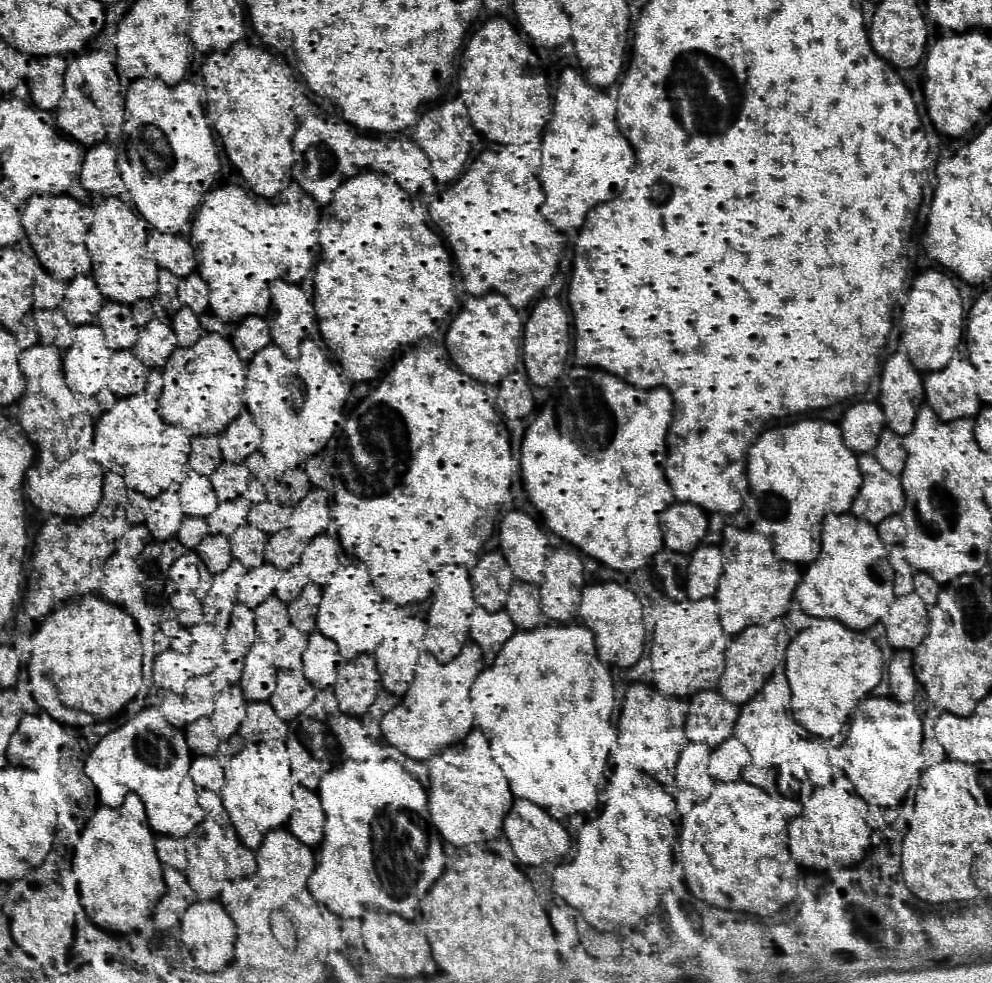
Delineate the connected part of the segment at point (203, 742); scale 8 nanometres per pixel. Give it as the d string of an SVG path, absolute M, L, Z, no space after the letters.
M198 718L194 722L190 722L186 726L186 734L188 734L188 746L190 750L200 756L200 754L214 754L218 748L218 740L210 734L208 730L208 718Z

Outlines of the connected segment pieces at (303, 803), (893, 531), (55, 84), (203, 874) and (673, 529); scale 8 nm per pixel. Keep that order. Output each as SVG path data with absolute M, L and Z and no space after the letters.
M298 786L294 792L294 814L290 816L288 820L288 830L300 840L304 842L306 846L312 846L312 844L318 844L322 840L322 834L324 830L314 822L314 810L310 806L310 800L308 800L308 792L304 786Z
M898 514L886 516L880 524L876 524L876 528L878 528L878 534L888 548L894 544L900 544L904 540L904 524L902 524L902 518Z
M42 56L30 66L30 74L26 76L26 86L28 86L28 92L30 92L30 96L38 108L42 108L42 110L56 108L56 104L62 96L64 66L66 66L66 60L62 56Z
M202 788L200 790L200 804L206 812L206 818L186 838L186 850L188 850L188 862L190 862L190 868L186 868L186 872L190 872L188 878L192 882L192 888L194 888L196 896L200 900L204 900L204 898L210 900L210 898L216 896L216 882L220 882L224 878L238 878L238 876L250 874L250 870L252 870L252 850L244 848L240 844L240 840L236 838L234 826L230 824L228 812L224 810L218 792Z
M674 502L660 522L663 546L672 552L694 552L708 532L708 514L690 502Z

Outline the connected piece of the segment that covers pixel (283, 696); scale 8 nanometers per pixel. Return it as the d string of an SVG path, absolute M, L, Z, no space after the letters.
M282 670L277 674L276 690L270 694L270 704L280 718L288 720L302 712L310 702L310 682L300 670Z

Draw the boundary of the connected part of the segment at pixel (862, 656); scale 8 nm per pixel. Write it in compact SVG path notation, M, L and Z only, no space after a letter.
M812 620L812 624L800 630L798 636L786 648L786 678L790 684L790 708L794 712L794 718L802 728L816 736L832 738L840 734L854 704L880 682L882 664L883 655L880 648L870 642L866 634L856 634L856 630L848 630L848 626L836 620Z

